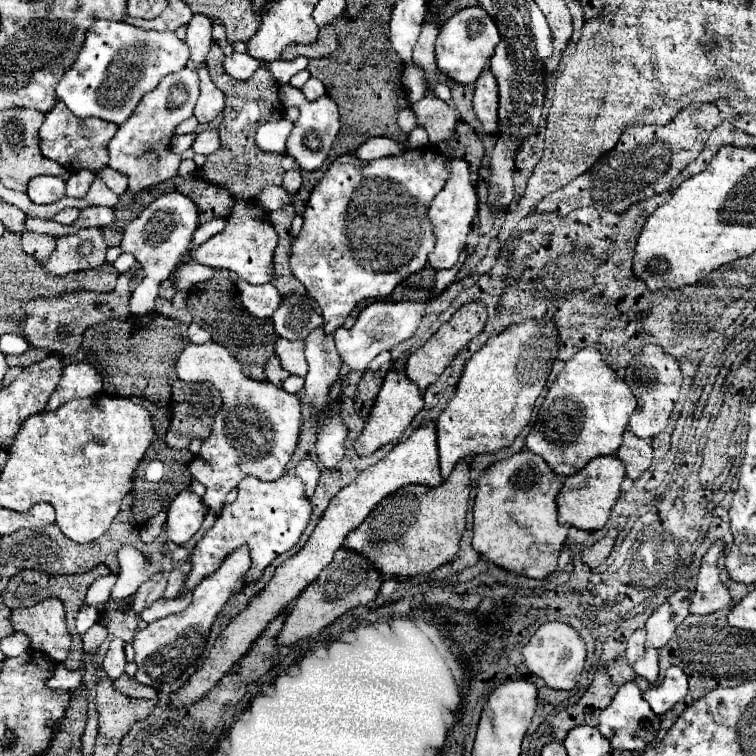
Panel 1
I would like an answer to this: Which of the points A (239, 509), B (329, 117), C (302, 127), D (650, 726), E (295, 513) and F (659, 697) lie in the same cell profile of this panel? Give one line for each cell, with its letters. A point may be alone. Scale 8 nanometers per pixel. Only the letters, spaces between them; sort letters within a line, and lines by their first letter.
A E
B C
D
F

